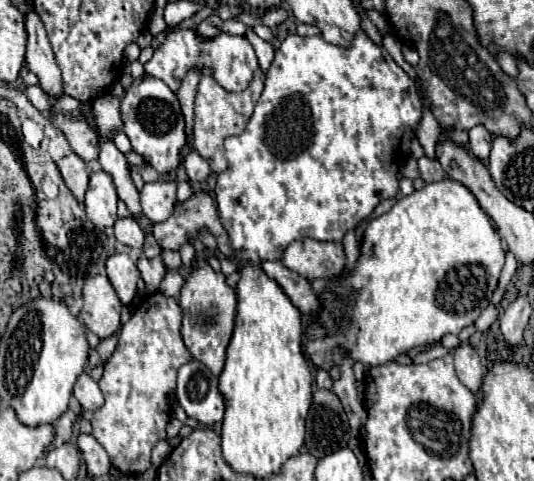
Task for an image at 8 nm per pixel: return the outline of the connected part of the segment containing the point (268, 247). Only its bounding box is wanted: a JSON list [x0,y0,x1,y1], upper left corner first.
[215,31,421,261]

